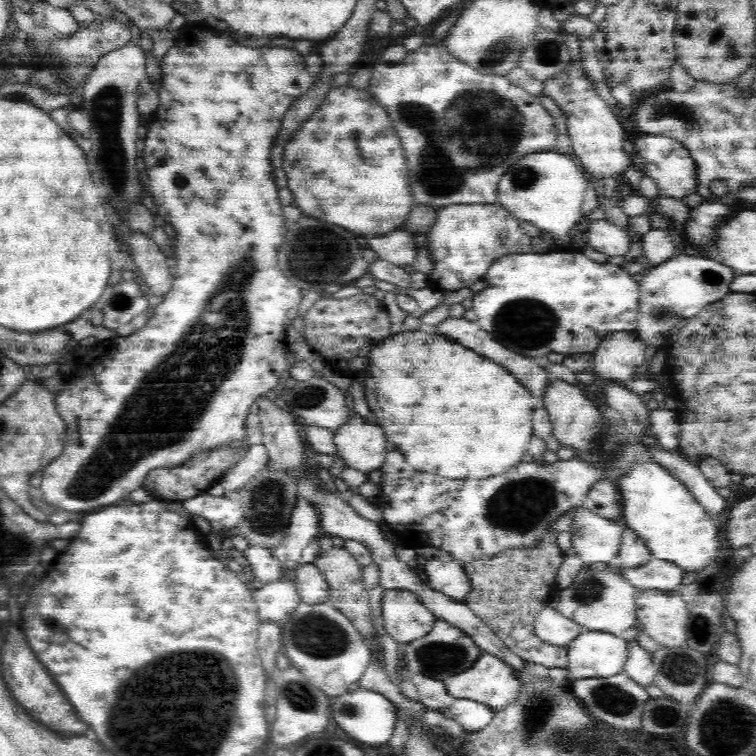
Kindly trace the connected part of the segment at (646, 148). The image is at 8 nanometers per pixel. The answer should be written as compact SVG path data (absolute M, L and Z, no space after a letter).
M644 133L635 142L638 156L646 161L644 172L653 178L657 184L660 197L683 199L689 194L696 193L697 168L688 149L677 140L668 136Z

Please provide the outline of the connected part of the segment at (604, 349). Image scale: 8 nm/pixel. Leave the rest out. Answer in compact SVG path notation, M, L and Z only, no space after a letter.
M622 331L606 337L591 354L590 371L596 378L628 381L645 359L646 343L635 331Z

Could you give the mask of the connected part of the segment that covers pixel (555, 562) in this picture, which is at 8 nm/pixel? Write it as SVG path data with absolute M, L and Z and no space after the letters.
M552 529L530 548L513 548L500 551L490 558L463 564L471 591L465 603L482 619L514 654L525 661L550 668L568 670L566 648L555 648L534 635L533 622L539 612L557 592L556 578L565 552L558 548L557 533Z

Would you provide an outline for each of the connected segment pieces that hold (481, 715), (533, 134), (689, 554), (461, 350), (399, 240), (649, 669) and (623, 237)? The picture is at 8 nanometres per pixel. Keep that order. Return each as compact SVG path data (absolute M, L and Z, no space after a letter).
M456 699L450 709L452 718L468 732L488 726L495 715L488 705L470 699Z
M426 42L421 47L416 50L409 51L406 55L406 58L403 58L402 61L397 63L386 63L380 62L380 64L374 64L374 70L371 70L371 78L370 78L370 86L368 90L370 95L378 101L378 103L382 103L382 107L386 109L386 113L390 115L390 119L394 121L393 127L396 129L398 133L398 137L402 140L402 147L406 150L406 160L408 160L408 168L410 168L410 190L412 190L412 199L416 200L415 204L430 204L430 206L448 206L448 204L494 204L497 203L498 200L498 183L501 180L502 176L506 174L506 170L508 170L508 166L512 164L512 162L518 162L518 158L522 158L522 156L526 156L535 152L544 152L544 150L554 150L556 148L556 140L558 140L558 134L556 133L556 126L554 125L554 118L542 107L542 103L540 103L539 97L535 97L532 94L526 92L522 88L519 88L517 85L514 85L506 75L495 75L490 73L483 73L478 69L474 69L468 65L468 63L464 63L464 61L460 59L454 58L454 55L450 55L450 51L444 47L443 43L436 43L433 45L431 42Z
M653 460L636 464L615 483L622 497L619 521L644 539L653 557L673 562L685 573L698 572L716 561L720 552L718 528L724 526L708 515L686 485L661 464Z
M425 327L416 332L388 336L384 342L371 347L370 364L364 373L368 376L364 384L366 400L389 447L398 449L408 466L449 479L483 479L503 473L516 463L530 458L527 450L534 435L532 413L535 408L543 406L542 398L534 398L500 364L452 339L434 335Z
M396 229L390 234L386 233L368 239L370 248L377 252L380 259L397 264L398 266L412 265L418 249L414 243L414 234L404 229Z
M636 640L630 641L623 672L642 686L654 684L657 668L653 663L653 653L638 645Z
M606 218L591 221L587 232L587 244L608 256L623 256L630 248L628 231Z

